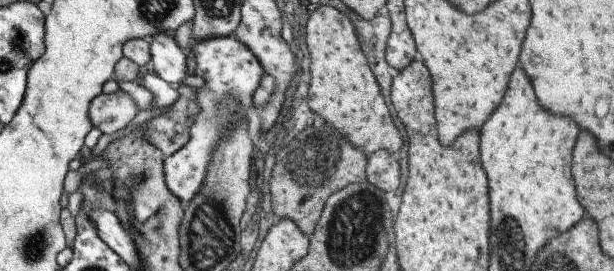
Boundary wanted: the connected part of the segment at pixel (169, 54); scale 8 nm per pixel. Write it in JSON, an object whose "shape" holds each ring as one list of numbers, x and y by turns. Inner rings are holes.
{"shape":[[156,34,149,43,148,69,168,84,180,85,187,69,183,50,175,45,173,34]]}

